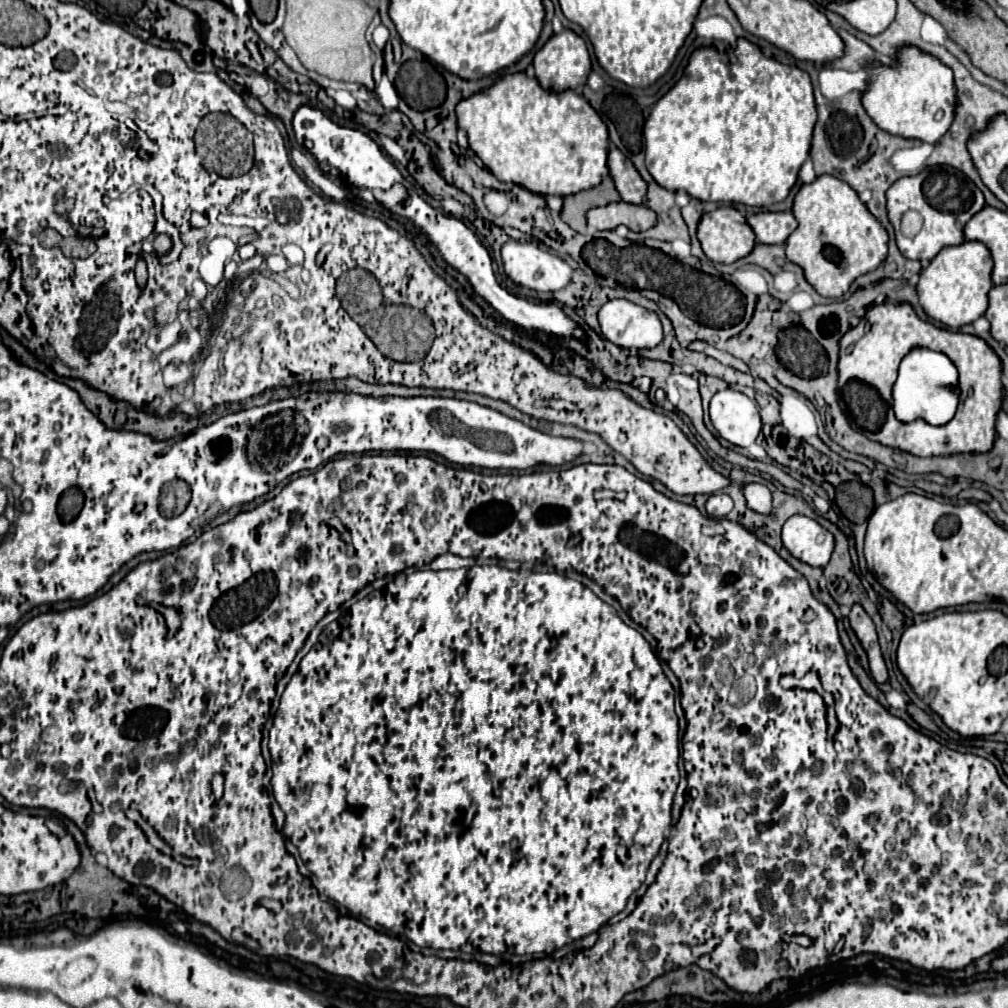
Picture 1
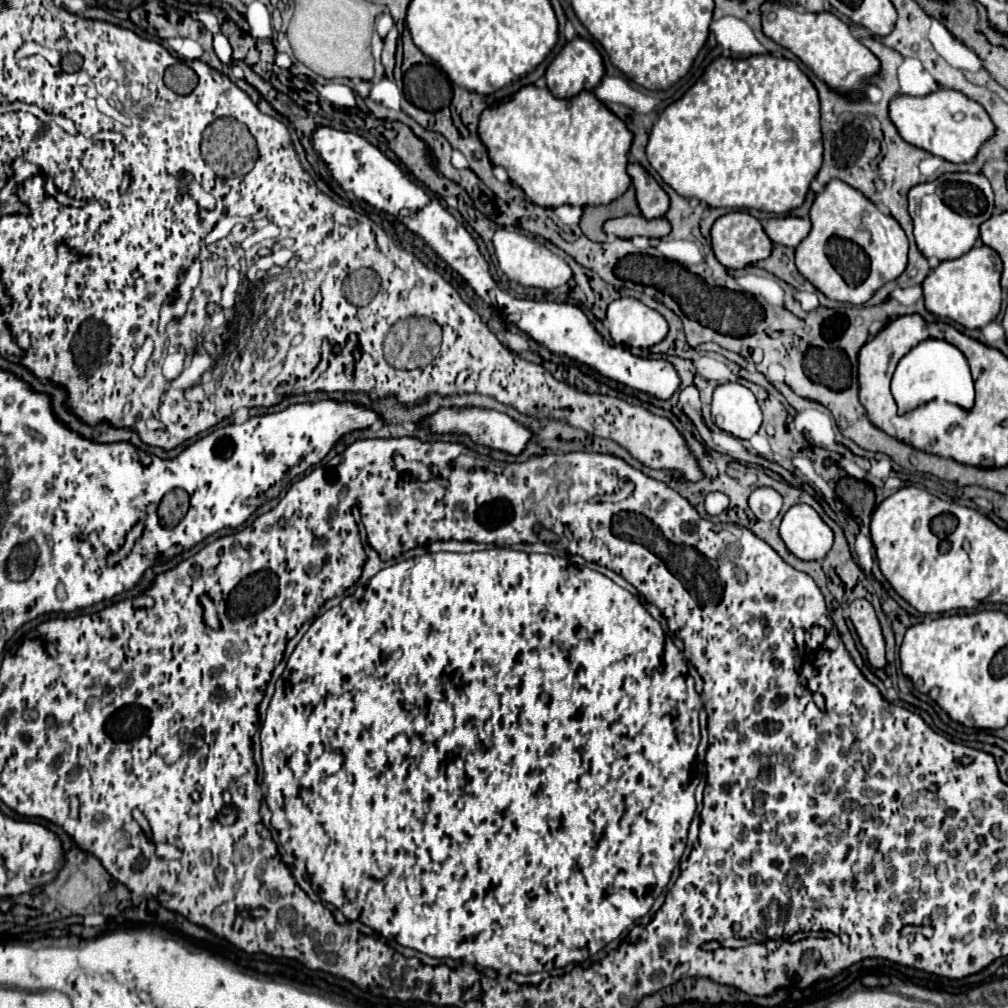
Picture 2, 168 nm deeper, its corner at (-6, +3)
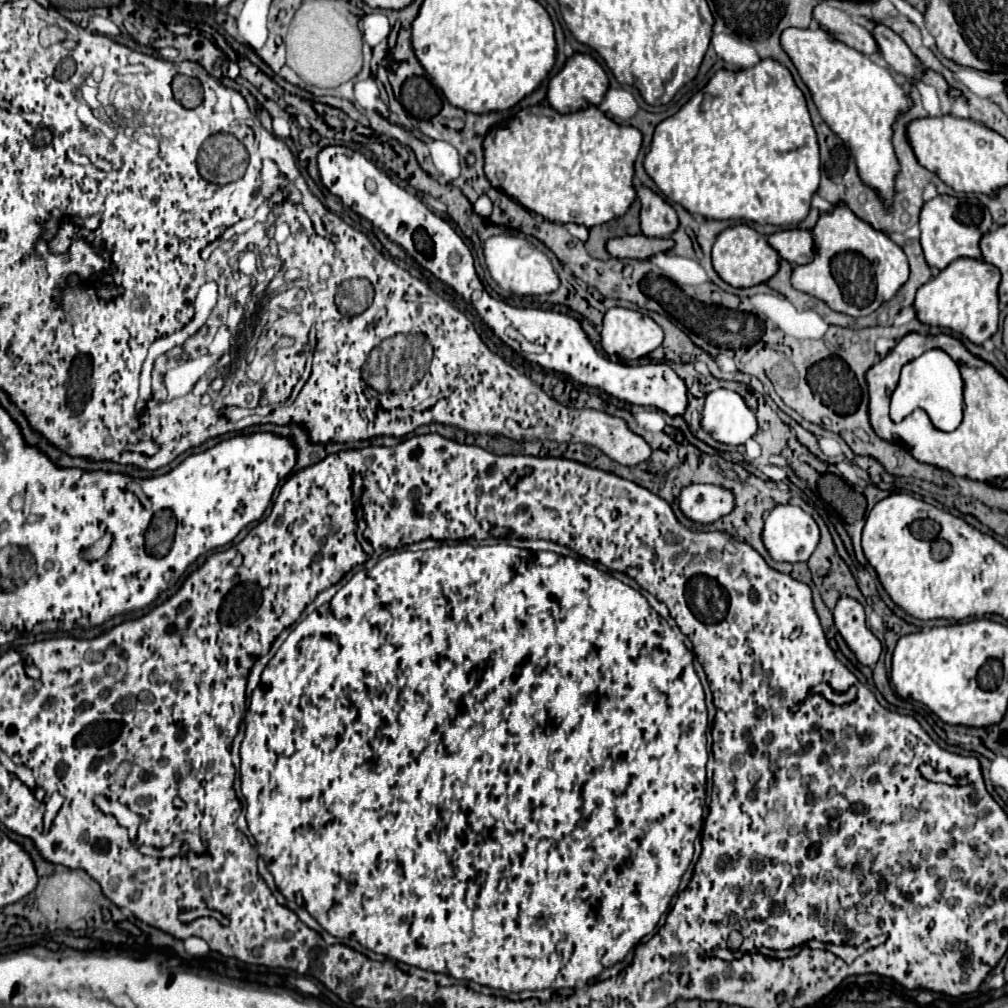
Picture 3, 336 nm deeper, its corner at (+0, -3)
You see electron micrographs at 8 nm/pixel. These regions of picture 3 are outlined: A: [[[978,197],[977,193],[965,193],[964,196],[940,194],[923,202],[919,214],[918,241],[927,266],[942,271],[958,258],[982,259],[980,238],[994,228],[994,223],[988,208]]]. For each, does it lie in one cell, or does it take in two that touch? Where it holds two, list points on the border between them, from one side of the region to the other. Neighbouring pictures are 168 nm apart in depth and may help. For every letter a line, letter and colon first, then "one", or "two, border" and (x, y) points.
A: one

